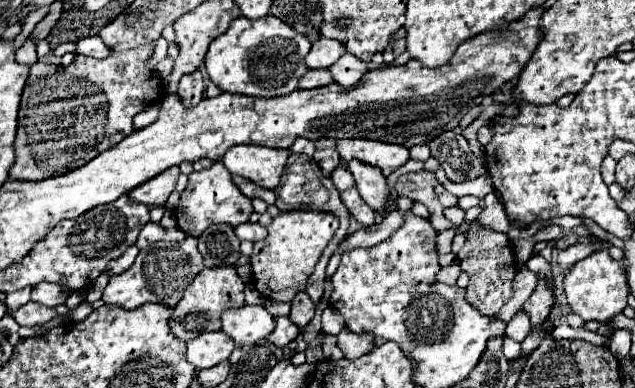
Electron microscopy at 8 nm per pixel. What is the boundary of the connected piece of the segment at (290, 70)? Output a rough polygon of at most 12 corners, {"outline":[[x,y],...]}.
{"outline":[[236,18],[206,52],[210,80],[284,96],[310,40],[280,18]]}

